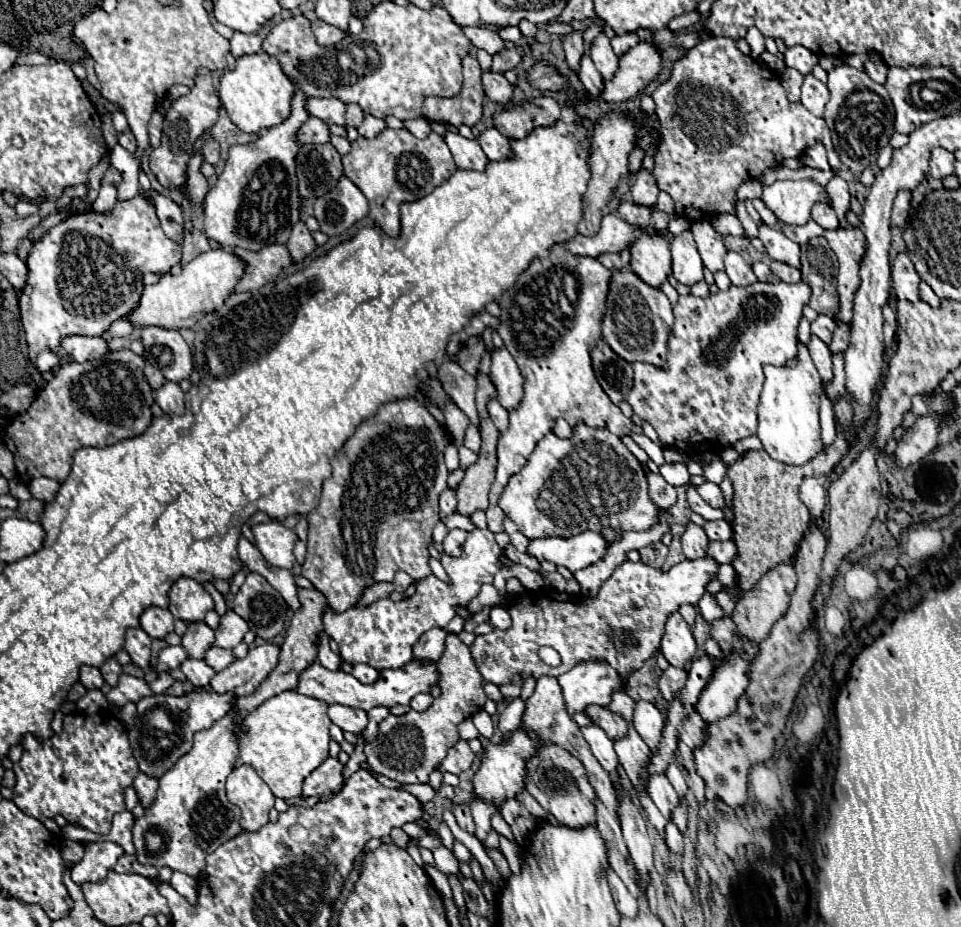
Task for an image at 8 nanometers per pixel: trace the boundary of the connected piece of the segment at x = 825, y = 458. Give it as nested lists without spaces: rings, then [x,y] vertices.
[[[849,393],[837,395],[833,401],[833,415],[837,423],[837,437],[829,445],[829,449],[823,449],[815,459],[809,463],[795,467],[785,465],[775,459],[771,459],[763,449],[759,451],[747,451],[739,461],[735,461],[727,477],[733,483],[733,541],[737,545],[737,555],[731,561],[733,569],[737,571],[737,595],[739,599],[745,591],[749,591],[757,579],[769,571],[777,563],[791,563],[799,541],[803,539],[805,531],[811,523],[809,509],[799,499],[799,485],[803,477],[821,477],[835,469],[839,461],[843,459],[843,453],[849,451],[849,421],[853,419],[853,405],[849,405]]]

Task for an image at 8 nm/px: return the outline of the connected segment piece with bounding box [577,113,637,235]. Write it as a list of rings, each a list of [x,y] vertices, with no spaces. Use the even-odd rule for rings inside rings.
[[[615,113],[605,115],[601,121],[597,121],[593,125],[593,153],[591,153],[591,177],[587,183],[587,191],[583,195],[583,219],[577,227],[577,231],[581,235],[595,235],[595,225],[597,225],[597,217],[599,223],[605,215],[615,213],[621,199],[625,197],[625,193],[629,191],[631,185],[631,175],[627,171],[627,155],[631,151],[631,145],[635,141],[635,133],[637,127],[633,123],[633,119],[629,117],[621,117]]]

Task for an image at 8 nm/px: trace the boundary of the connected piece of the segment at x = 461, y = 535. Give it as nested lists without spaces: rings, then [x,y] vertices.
[[[451,529],[451,531],[447,533],[447,537],[443,539],[445,553],[451,555],[451,557],[459,557],[459,555],[461,555],[461,547],[463,547],[463,543],[465,543],[465,537],[467,537],[467,531]]]

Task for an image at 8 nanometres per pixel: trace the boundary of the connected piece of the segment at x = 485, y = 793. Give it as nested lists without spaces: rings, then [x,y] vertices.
[[[519,727],[511,741],[505,745],[505,743],[499,743],[499,745],[491,745],[487,739],[481,741],[483,743],[483,751],[485,751],[485,757],[483,757],[483,763],[479,767],[479,771],[475,773],[475,781],[473,781],[473,787],[475,787],[475,795],[479,799],[491,799],[495,805],[501,805],[505,799],[513,797],[515,793],[523,791],[523,779],[525,779],[525,759],[531,757],[539,743],[533,741],[531,737],[527,737],[527,733]]]

